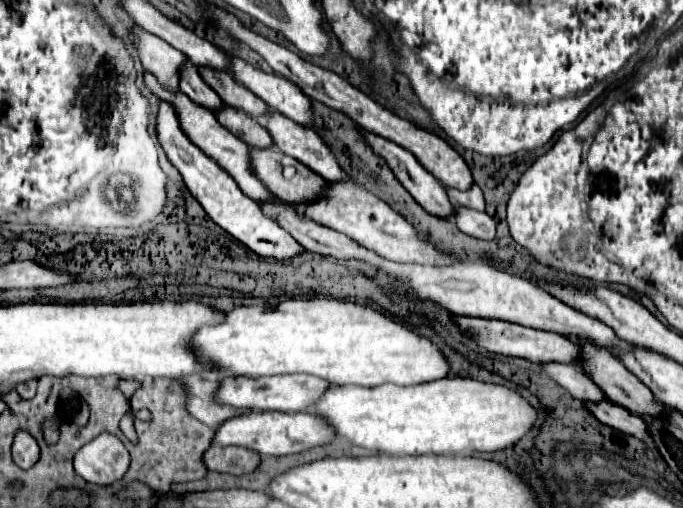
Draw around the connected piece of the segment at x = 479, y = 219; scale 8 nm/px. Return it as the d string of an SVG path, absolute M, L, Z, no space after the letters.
M456 206L456 226L472 238L494 240L496 236L496 222L486 212Z

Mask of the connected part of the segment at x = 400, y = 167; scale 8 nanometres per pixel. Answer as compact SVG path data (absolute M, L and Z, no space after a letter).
M366 132L366 140L368 144L372 146L372 150L376 150L386 162L388 166L396 172L396 178L400 180L400 184L404 184L404 188L412 194L412 198L422 204L422 208L432 214L432 216L440 216L440 218L452 218L454 216L454 204L448 200L448 194L446 194L446 188L428 172L420 166L420 162L414 158L414 154L410 154L408 150L404 150L402 146L382 138L382 136L376 136L372 132Z

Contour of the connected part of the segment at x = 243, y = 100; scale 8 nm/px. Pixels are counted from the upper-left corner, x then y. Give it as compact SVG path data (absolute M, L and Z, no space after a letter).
M198 66L198 72L204 78L204 82L222 98L224 104L240 108L240 110L248 112L250 116L262 116L268 110L268 104L264 100L260 100L256 94L252 94L240 82L236 82L226 70Z

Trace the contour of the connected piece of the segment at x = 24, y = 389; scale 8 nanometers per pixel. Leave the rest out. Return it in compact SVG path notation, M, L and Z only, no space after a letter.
M32 378L32 380L26 380L26 382L22 382L22 384L18 384L18 394L22 396L22 398L34 398L36 396L36 386L38 386L38 380L36 378Z

